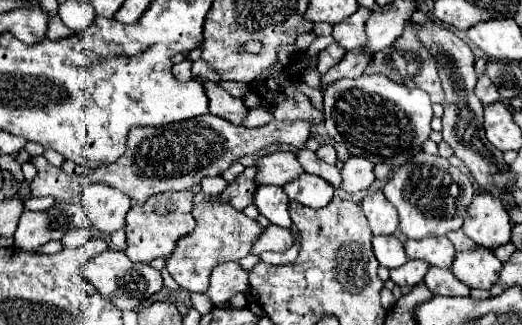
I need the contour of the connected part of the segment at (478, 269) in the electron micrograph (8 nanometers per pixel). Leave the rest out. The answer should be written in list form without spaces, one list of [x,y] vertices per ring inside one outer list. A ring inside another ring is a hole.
[[[482,247],[458,253],[452,263],[454,277],[464,281],[464,285],[470,289],[490,289],[496,283],[500,269],[502,263],[496,259],[496,255]]]

